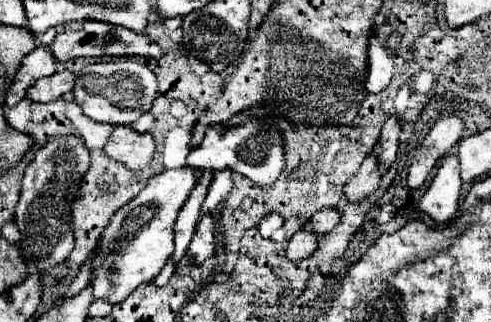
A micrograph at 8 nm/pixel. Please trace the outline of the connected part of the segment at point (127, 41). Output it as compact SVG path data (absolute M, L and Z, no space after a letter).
M82 20L82 22L68 22L58 26L58 34L50 44L50 50L58 62L68 62L78 56L92 56L92 58L106 58L106 56L146 56L146 58L160 58L164 50L150 40L146 34L136 34L126 30L124 26L112 26L106 22L96 20Z

